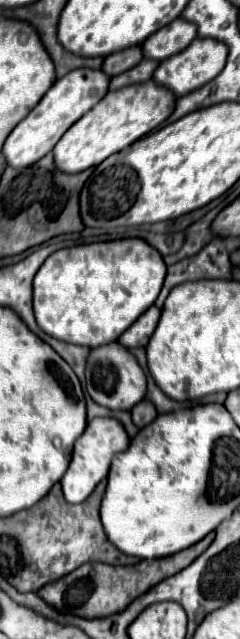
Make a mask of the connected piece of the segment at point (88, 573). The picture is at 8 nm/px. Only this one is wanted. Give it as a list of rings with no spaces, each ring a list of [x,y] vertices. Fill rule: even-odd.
[[[215,532],[207,534],[205,540],[201,540],[199,544],[193,544],[191,548],[181,550],[169,558],[159,558],[153,562],[141,560],[139,570],[137,570],[137,564],[133,564],[133,566],[111,566],[111,564],[103,564],[103,562],[83,564],[77,570],[73,570],[71,574],[67,574],[65,578],[59,578],[57,582],[43,586],[39,590],[39,596],[45,602],[49,602],[51,606],[55,606],[59,612],[71,612],[71,614],[77,614],[83,618],[111,616],[111,614],[125,610],[137,596],[145,594],[157,582],[165,580],[167,576],[177,574],[181,568],[187,568],[195,558],[199,558],[209,548],[213,538],[215,538]]]

